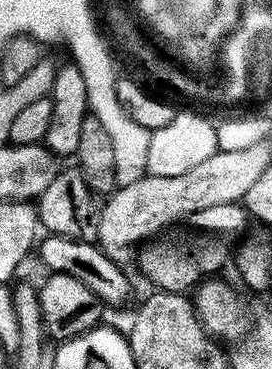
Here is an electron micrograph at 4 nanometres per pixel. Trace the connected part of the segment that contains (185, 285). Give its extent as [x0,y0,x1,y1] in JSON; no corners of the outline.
[138,204,250,294]

